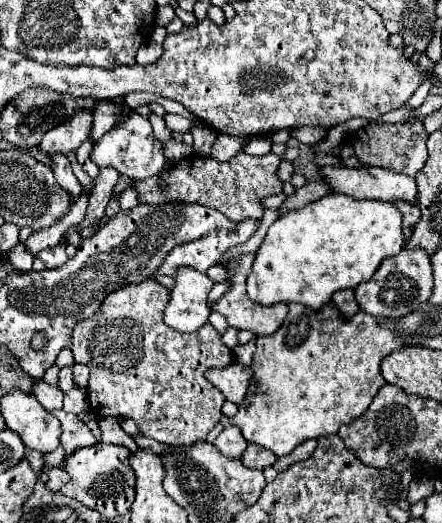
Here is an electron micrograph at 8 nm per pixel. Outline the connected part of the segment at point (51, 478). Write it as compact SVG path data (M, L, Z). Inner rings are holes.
M46 468L46 472L44 472L46 476L48 476L48 480L46 480L46 486L50 488L50 490L60 490L66 482L68 482L68 474L64 472L64 470L60 470L60 468Z

